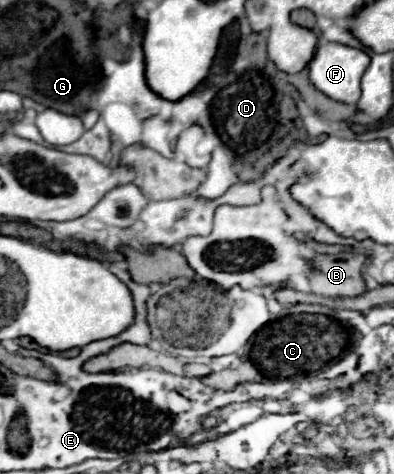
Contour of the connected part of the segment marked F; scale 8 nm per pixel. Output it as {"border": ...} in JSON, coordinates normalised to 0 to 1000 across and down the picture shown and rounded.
{"border":[[[822,91],[802,103],[792,129],[782,133],[787,171],[797,175],[797,184],[807,192],[832,200],[838,209],[898,222],[914,209],[914,162],[929,150],[934,133],[939,133],[939,120],[914,103],[873,99],[873,95],[858,95],[858,91]]]}

